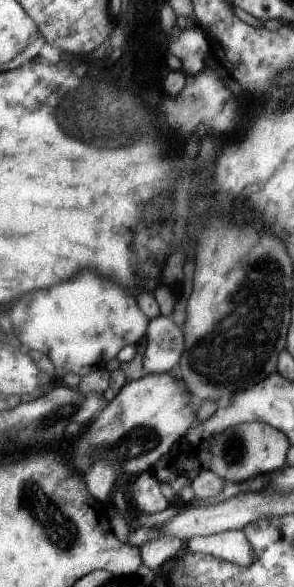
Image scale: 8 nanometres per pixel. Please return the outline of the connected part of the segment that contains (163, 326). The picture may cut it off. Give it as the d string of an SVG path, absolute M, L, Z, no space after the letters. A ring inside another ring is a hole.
M157 315L149 323L145 353L141 364L145 375L170 373L183 352L182 326L177 327L170 316Z

